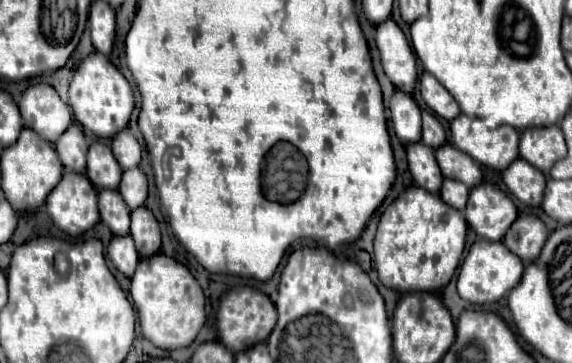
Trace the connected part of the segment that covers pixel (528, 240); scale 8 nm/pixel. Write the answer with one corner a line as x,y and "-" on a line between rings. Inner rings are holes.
519,215
517,221
511,225
509,233
505,235
503,243
523,261
523,265
531,265
537,261
547,237
549,231
539,217

